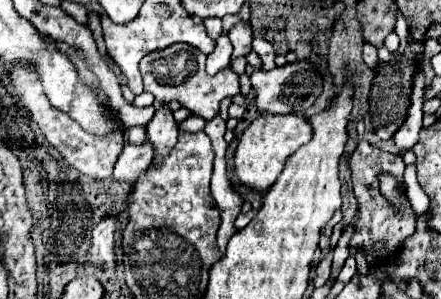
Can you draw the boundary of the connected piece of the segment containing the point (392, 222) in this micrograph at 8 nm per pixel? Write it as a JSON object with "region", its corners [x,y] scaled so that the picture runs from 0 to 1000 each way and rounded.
{"region":[[[821,468],[798,528],[794,528],[794,569],[798,569],[798,622],[803,622],[803,649],[812,669],[812,702],[816,702],[816,729],[803,756],[803,789],[794,803],[794,849],[807,843],[807,829],[825,829],[834,849],[834,876],[844,883],[857,863],[875,863],[889,856],[898,829],[907,829],[907,809],[916,809],[921,789],[939,783],[939,756],[943,736],[930,709],[925,682],[912,682],[912,709],[893,716],[889,682],[875,676],[857,635],[857,582],[862,575],[884,575],[893,582],[902,602],[912,602],[912,575],[916,575],[921,548],[912,542],[912,528],[902,515],[884,515],[884,508],[866,508],[862,495],[848,495],[844,482],[834,482],[830,468]]]}

